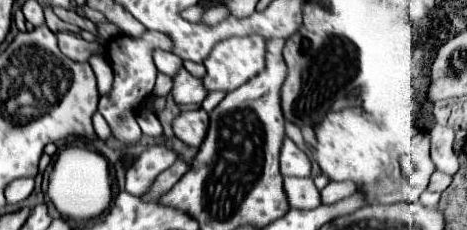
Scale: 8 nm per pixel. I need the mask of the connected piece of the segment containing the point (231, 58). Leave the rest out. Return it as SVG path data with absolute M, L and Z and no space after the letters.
M232 37L222 43L218 43L210 57L204 61L208 73L204 77L204 85L208 91L234 91L240 85L244 85L248 79L256 77L262 71L264 65L264 51L266 51L266 41L262 37Z

